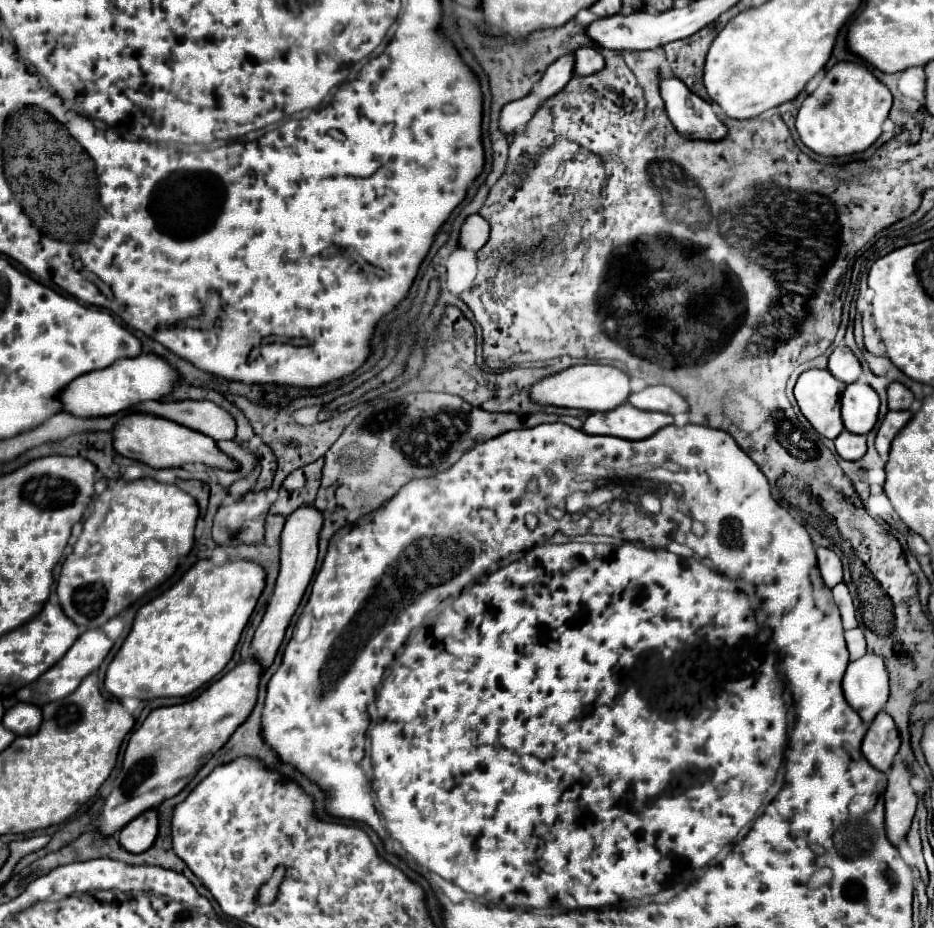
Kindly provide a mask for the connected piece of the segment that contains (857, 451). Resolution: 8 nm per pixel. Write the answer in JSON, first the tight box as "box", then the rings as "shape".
{"box":[835,431,867,461],"shape":[[[843,431],[837,439],[835,439],[835,447],[837,447],[837,453],[841,459],[847,459],[847,461],[857,461],[865,455],[867,451],[867,441],[865,441],[865,435],[857,435],[857,433],[849,433],[849,431]]]}

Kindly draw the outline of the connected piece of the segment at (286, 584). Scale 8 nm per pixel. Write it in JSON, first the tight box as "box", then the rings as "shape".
{"box":[253,505,323,669],"shape":[[[303,505],[303,507],[297,507],[285,527],[283,527],[283,533],[281,533],[281,569],[279,569],[279,577],[277,577],[277,583],[275,583],[275,591],[269,599],[269,605],[267,605],[267,611],[263,615],[263,621],[261,625],[257,627],[255,631],[255,637],[253,637],[253,647],[255,647],[255,657],[261,661],[263,669],[267,669],[275,655],[277,655],[277,649],[285,637],[285,629],[289,627],[289,621],[293,617],[293,613],[297,611],[299,603],[301,603],[301,597],[315,573],[315,563],[317,563],[317,541],[319,541],[319,531],[323,527],[323,515],[319,509],[315,509],[313,505]]]}

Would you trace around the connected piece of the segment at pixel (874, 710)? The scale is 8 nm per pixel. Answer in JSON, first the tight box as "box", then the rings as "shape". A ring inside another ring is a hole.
{"box":[843,655,889,725],"shape":[[[863,655],[851,661],[843,677],[843,695],[861,715],[863,723],[869,725],[889,697],[889,677],[883,659],[877,655]]]}

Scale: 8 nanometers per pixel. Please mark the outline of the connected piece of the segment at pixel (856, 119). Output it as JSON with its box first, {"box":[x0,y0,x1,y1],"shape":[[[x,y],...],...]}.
{"box":[797,61,891,155],"shape":[[[853,61],[835,63],[797,113],[797,133],[801,141],[819,155],[851,155],[865,151],[877,141],[891,109],[891,91],[863,65]]]}

